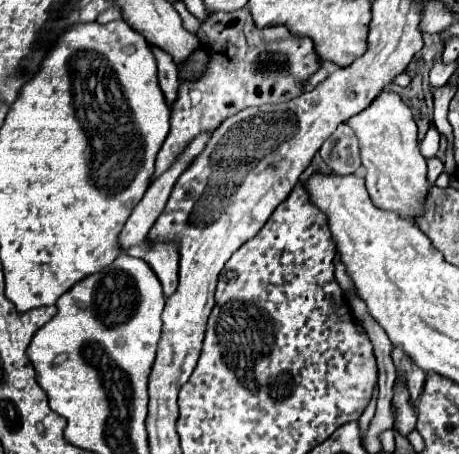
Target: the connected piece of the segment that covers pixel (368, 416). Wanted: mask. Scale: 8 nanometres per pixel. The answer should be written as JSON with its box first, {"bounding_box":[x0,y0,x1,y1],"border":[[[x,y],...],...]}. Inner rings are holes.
{"bounding_box":[358,384,378,438],"border":[[[376,384],[373,396],[366,407],[366,410],[363,412],[362,416],[358,419],[358,426],[360,426],[360,436],[364,438],[366,436],[366,430],[368,430],[371,419],[373,418],[376,411],[376,399],[378,394],[378,384]]]}

